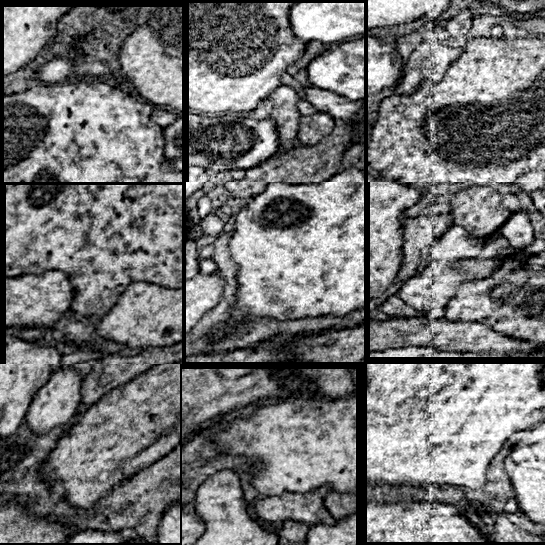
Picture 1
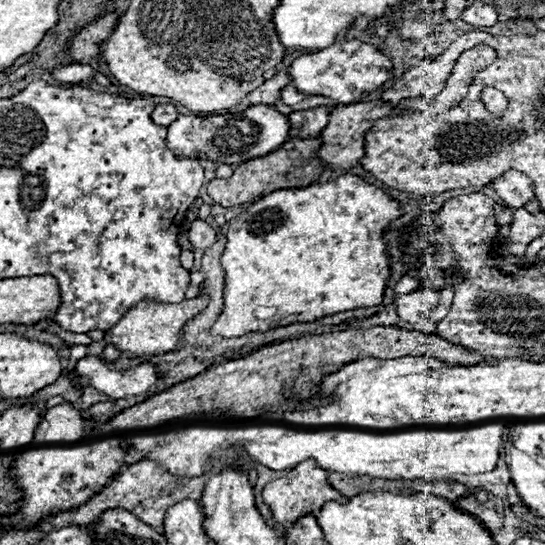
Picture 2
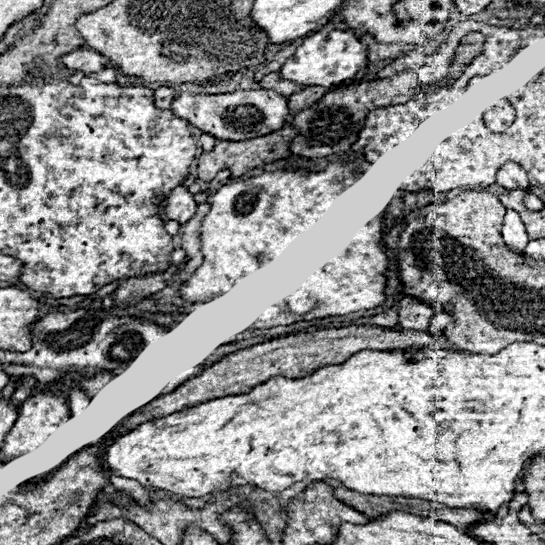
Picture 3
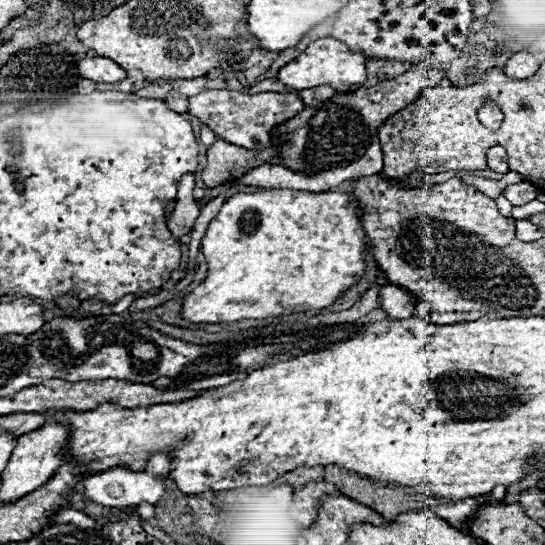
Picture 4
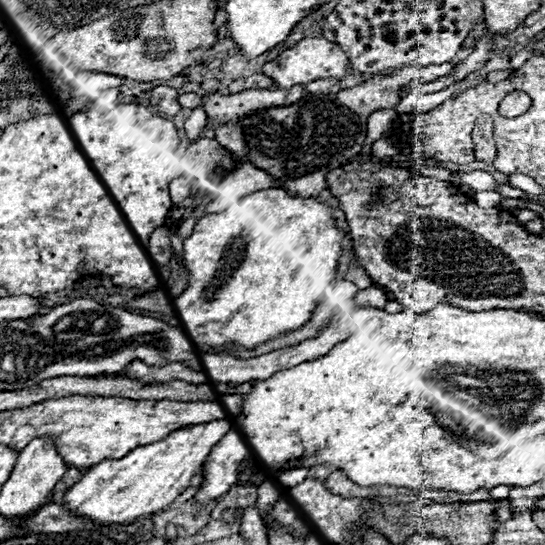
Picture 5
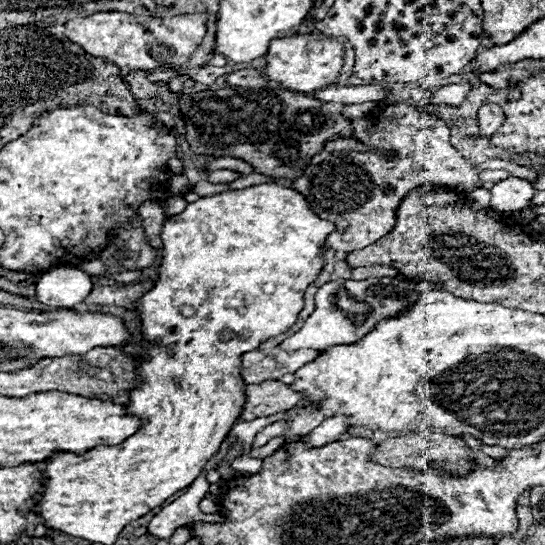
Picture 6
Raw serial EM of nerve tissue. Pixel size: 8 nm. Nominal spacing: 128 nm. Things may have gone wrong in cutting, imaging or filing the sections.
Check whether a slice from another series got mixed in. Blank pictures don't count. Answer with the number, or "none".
none

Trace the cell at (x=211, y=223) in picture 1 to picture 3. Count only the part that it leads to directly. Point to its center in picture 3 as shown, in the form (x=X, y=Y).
(x=182, y=209)

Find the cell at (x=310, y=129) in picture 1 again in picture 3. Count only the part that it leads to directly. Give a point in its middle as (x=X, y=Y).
(x=310, y=97)

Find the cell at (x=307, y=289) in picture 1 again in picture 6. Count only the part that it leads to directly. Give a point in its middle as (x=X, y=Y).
(x=243, y=258)

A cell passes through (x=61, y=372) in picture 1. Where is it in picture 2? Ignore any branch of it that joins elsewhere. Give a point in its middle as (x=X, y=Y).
(x=62, y=428)

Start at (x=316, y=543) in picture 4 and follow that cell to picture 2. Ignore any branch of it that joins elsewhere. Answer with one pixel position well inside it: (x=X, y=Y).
(x=306, y=489)

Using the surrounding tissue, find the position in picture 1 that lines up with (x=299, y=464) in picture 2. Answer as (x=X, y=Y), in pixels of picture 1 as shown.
(x=293, y=486)

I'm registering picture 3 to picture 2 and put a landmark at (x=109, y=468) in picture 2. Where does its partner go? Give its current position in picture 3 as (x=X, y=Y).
(x=115, y=488)

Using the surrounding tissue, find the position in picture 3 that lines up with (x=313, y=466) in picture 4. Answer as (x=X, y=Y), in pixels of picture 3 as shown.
(x=317, y=471)

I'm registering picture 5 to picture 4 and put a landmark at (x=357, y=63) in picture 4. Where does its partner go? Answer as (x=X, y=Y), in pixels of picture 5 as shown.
(x=349, y=62)

